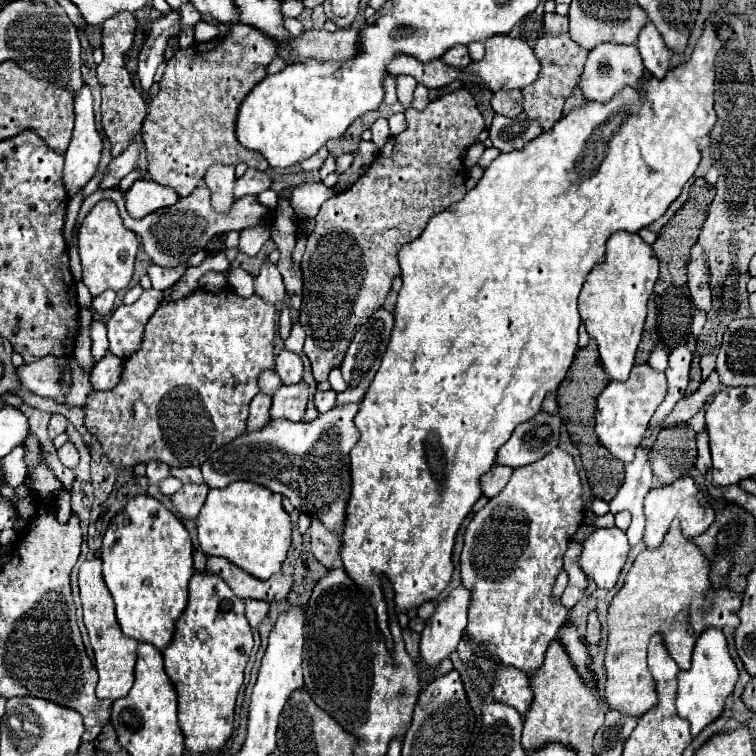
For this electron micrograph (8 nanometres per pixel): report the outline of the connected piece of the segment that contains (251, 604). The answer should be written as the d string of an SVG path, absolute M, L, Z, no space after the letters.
M246 600L246 618L250 622L250 626L258 626L266 614L268 614L268 602L262 602L262 600Z

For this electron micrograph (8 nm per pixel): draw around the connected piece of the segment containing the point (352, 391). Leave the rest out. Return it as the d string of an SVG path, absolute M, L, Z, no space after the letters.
M384 308L376 310L376 312L368 318L368 322L358 328L356 336L352 338L352 342L350 342L350 346L348 346L348 350L346 350L344 362L342 362L342 366L340 366L342 376L344 376L346 384L348 384L348 388L338 394L338 404L350 404L350 402L356 402L356 404L358 404L358 402L362 402L364 392L370 388L370 382L372 382L374 374L378 372L380 360L382 360L382 356L384 356L384 352L386 352L386 346L388 346L388 342L390 342L392 328L394 328L394 316L392 316L388 310L384 310Z

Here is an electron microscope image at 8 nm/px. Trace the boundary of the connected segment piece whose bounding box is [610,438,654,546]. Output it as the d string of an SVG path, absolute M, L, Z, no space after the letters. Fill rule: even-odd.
M646 438L636 450L634 462L626 464L626 478L620 486L616 498L610 502L610 512L629 510L632 514L632 524L628 528L628 540L630 546L636 546L642 540L644 530L644 512L642 512L642 500L650 490L652 484L652 468L648 464L648 450L652 448L654 438L648 442Z

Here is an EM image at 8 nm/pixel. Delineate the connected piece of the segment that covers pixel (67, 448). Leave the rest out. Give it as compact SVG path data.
M66 442L66 444L58 450L58 456L60 456L60 462L62 462L66 468L76 468L76 464L78 464L78 452L76 452L74 444Z

